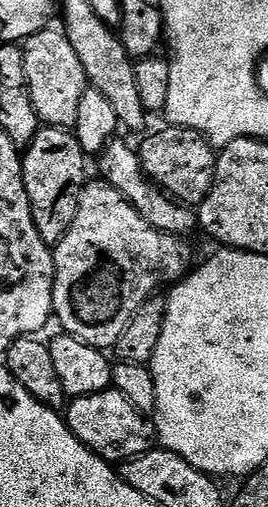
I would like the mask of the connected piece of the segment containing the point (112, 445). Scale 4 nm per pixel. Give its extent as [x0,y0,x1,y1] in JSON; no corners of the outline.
[66,387,158,462]

